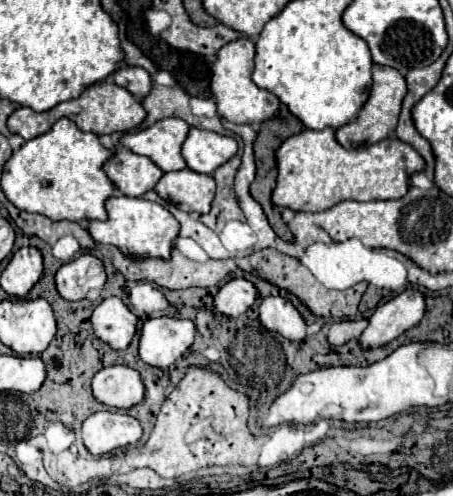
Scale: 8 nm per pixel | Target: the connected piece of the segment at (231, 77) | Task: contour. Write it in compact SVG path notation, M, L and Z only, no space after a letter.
M239 38L239 40L225 44L225 48L219 48L213 68L211 68L213 76L211 76L209 88L217 100L217 114L229 122L235 122L235 124L251 124L251 122L259 124L259 122L271 118L279 108L279 100L269 90L259 88L251 80L253 56L255 56L253 40Z

